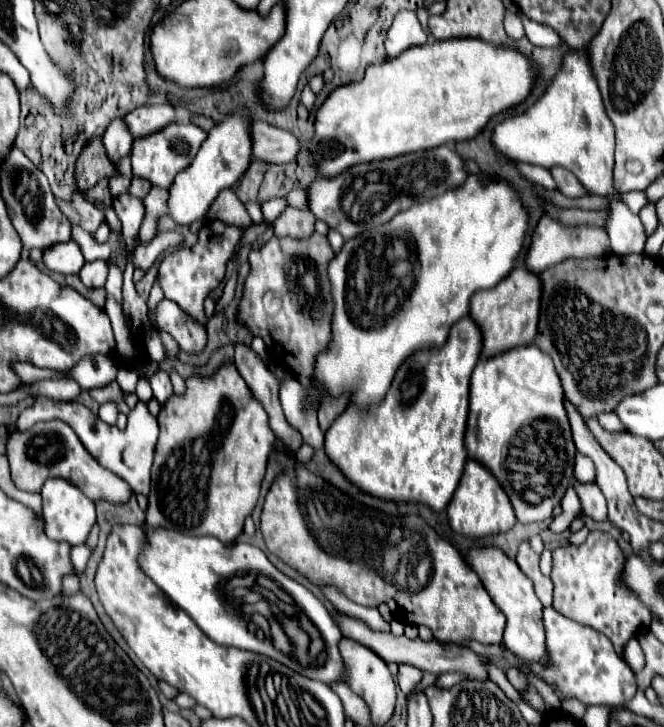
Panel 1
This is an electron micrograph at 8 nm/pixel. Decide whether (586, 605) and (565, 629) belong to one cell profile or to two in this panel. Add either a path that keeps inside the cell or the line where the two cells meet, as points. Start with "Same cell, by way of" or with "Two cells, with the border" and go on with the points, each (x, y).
Two cells, with the border (552, 607), (557, 612), (563, 614), (563, 616), (579, 624), (590, 626), (593, 630), (598, 630), (605, 634), (605, 636), (608, 636), (618, 653)

